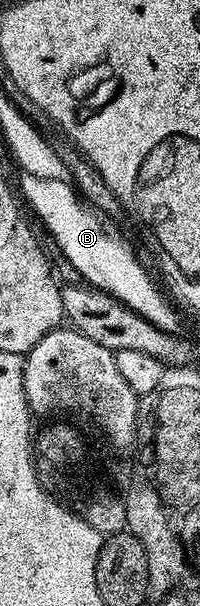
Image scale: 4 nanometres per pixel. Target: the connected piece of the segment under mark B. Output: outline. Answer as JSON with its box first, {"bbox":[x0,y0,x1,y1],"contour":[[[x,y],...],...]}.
{"bbox":[19,173,172,329],"contour":[[[21,173],[19,177],[25,198],[52,234],[65,258],[85,279],[85,283],[116,296],[123,304],[130,305],[136,313],[160,329],[164,326],[172,328],[172,322],[162,318],[162,302],[152,286],[146,282],[143,269],[132,262],[130,252],[122,246],[126,238],[118,226],[116,228],[106,217],[84,207],[75,190],[68,184],[69,181],[65,179],[38,179],[25,173]]]}

